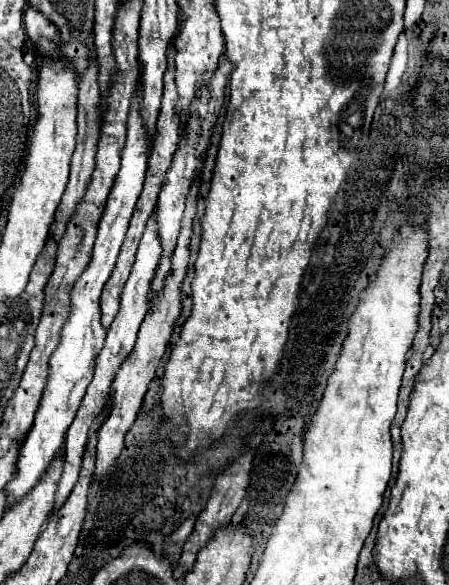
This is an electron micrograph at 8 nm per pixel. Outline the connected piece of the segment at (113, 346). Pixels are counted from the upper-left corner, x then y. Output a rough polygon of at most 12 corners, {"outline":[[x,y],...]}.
{"outline":[[157,212],[147,220],[93,380],[65,438],[55,508],[77,482],[87,430],[133,350],[161,262]]}

